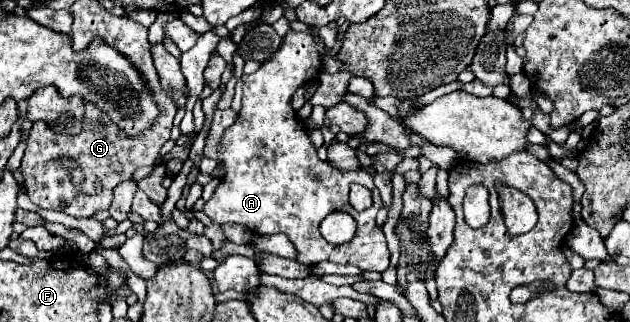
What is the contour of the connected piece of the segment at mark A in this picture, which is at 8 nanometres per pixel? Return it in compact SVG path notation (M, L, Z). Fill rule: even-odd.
M289 31L279 53L255 73L243 75L243 107L235 125L225 131L221 141L219 163L225 173L203 211L215 223L247 225L257 235L285 233L299 251L297 261L307 267L333 261L383 273L389 267L389 259L385 259L385 235L375 227L381 197L373 177L363 169L341 173L327 161L319 161L305 125L291 107L293 93L319 75L319 65L319 51L311 33ZM351 183L361 183L373 193L371 209L355 211L347 203ZM333 211L345 211L357 221L355 237L345 245L329 245L319 233L319 223Z

